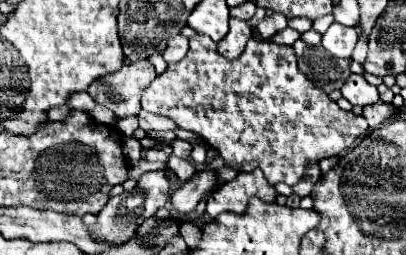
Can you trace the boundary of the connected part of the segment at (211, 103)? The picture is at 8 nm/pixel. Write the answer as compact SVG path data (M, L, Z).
M194 35L190 39L186 57L178 63L168 65L168 69L158 75L148 89L144 89L142 109L166 115L180 129L196 133L220 153L220 157L226 161L226 167L238 173L262 169L264 177L272 185L280 181L286 185L296 185L306 171L306 163L332 155L344 155L368 133L368 123L362 115L342 111L298 69L296 53L292 47L256 39L248 41L244 53L236 61L228 61L218 53L218 45L210 37Z

